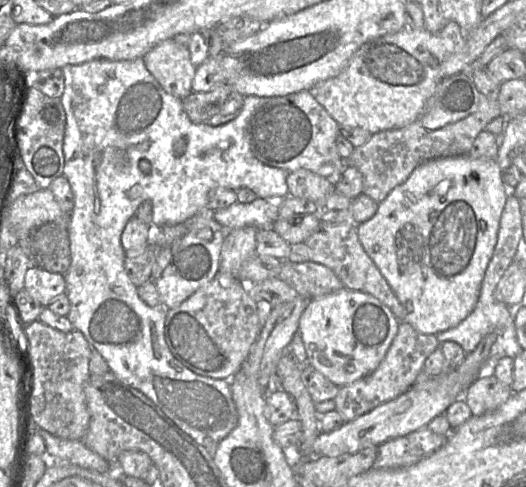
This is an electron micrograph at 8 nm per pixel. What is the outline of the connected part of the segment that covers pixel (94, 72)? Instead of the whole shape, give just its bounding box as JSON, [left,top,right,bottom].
[60,57,289,453]

